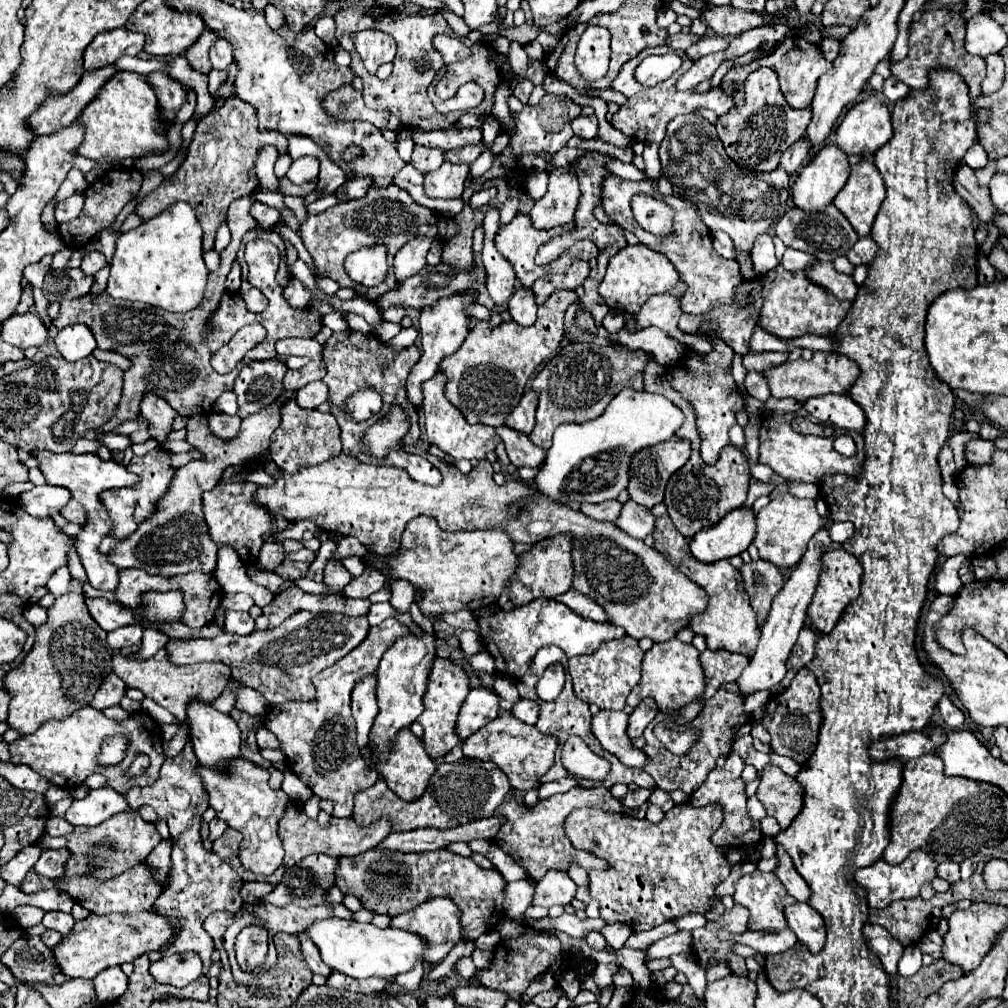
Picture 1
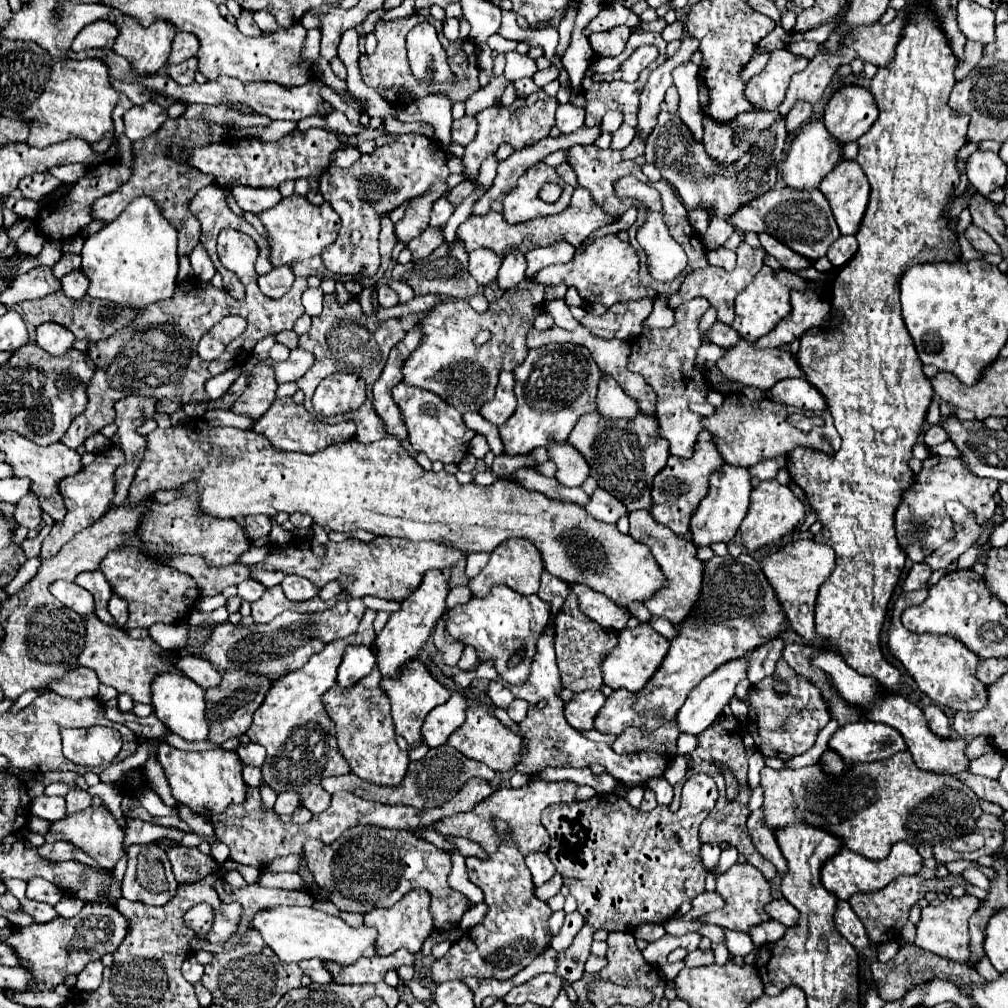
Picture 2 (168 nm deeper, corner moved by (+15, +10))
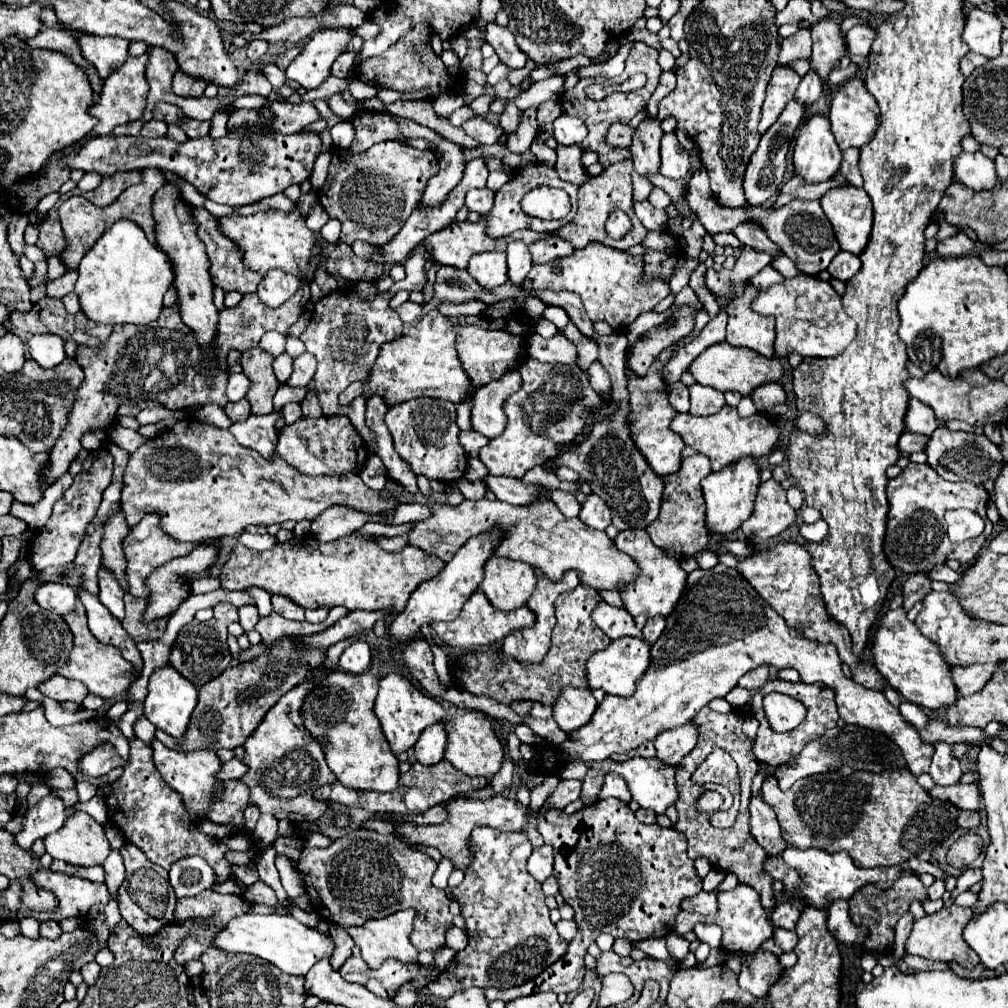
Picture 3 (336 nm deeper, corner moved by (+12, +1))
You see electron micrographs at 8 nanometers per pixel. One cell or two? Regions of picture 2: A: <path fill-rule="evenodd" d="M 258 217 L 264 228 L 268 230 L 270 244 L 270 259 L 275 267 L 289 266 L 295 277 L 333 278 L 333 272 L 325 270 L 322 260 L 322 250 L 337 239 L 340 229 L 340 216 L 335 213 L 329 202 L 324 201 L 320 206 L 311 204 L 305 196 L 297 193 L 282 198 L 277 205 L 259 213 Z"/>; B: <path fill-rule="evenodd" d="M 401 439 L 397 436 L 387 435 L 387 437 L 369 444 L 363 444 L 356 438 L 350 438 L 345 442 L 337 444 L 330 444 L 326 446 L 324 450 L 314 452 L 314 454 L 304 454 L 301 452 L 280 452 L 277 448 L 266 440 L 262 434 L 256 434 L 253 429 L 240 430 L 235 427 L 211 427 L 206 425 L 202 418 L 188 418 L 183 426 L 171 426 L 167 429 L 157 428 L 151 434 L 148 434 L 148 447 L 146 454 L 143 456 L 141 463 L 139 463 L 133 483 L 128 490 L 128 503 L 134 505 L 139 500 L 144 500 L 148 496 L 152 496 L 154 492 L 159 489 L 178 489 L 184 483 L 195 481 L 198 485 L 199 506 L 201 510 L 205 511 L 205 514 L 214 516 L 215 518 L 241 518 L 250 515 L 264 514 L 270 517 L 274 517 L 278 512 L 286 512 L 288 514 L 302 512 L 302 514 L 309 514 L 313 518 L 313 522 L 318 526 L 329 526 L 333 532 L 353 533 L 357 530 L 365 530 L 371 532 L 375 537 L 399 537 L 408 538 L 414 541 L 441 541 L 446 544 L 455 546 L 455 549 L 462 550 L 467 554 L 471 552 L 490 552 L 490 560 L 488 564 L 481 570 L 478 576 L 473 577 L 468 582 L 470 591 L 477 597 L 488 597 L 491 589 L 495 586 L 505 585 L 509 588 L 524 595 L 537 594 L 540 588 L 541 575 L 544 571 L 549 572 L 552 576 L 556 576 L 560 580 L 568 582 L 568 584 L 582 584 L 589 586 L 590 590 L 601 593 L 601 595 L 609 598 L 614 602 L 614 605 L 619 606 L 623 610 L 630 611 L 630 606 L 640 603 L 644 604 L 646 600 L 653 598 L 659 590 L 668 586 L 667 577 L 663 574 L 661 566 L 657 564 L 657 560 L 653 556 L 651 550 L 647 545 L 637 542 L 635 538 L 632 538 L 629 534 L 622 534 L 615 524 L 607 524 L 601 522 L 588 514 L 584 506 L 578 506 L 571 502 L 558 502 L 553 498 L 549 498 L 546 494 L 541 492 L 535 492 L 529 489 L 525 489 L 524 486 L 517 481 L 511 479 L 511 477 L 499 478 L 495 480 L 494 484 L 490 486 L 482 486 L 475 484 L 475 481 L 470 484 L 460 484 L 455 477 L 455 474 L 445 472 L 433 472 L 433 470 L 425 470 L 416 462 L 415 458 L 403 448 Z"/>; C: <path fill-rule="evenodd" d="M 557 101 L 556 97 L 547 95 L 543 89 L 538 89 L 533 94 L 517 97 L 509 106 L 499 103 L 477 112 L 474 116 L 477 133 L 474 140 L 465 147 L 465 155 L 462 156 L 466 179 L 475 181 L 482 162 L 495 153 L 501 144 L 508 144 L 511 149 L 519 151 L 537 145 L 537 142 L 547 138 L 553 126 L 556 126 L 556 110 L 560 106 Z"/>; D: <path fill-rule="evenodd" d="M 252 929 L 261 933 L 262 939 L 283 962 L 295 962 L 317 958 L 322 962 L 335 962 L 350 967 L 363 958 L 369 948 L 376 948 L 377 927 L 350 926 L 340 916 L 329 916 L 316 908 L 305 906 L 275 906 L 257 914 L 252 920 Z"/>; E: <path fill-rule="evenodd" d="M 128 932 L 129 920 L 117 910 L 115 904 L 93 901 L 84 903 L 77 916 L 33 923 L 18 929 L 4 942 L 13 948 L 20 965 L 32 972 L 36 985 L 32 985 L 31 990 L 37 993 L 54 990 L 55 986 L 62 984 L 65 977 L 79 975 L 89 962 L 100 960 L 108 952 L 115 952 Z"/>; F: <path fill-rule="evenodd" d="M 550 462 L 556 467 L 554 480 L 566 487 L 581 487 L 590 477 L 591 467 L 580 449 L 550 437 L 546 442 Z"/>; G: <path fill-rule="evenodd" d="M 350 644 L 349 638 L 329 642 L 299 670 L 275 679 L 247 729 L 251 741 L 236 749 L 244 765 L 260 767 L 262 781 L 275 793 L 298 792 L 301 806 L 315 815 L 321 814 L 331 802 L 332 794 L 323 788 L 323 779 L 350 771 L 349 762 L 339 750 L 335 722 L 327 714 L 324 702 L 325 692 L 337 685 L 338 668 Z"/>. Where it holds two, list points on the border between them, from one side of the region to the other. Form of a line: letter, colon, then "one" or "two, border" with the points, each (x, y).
A: one
B: two, border (490, 552), (501, 541), (509, 537), (524, 536), (540, 552), (545, 570)
C: one
D: one
E: one
F: one
G: two, border (250, 742), (253, 741), (264, 747), (266, 758), (261, 767)

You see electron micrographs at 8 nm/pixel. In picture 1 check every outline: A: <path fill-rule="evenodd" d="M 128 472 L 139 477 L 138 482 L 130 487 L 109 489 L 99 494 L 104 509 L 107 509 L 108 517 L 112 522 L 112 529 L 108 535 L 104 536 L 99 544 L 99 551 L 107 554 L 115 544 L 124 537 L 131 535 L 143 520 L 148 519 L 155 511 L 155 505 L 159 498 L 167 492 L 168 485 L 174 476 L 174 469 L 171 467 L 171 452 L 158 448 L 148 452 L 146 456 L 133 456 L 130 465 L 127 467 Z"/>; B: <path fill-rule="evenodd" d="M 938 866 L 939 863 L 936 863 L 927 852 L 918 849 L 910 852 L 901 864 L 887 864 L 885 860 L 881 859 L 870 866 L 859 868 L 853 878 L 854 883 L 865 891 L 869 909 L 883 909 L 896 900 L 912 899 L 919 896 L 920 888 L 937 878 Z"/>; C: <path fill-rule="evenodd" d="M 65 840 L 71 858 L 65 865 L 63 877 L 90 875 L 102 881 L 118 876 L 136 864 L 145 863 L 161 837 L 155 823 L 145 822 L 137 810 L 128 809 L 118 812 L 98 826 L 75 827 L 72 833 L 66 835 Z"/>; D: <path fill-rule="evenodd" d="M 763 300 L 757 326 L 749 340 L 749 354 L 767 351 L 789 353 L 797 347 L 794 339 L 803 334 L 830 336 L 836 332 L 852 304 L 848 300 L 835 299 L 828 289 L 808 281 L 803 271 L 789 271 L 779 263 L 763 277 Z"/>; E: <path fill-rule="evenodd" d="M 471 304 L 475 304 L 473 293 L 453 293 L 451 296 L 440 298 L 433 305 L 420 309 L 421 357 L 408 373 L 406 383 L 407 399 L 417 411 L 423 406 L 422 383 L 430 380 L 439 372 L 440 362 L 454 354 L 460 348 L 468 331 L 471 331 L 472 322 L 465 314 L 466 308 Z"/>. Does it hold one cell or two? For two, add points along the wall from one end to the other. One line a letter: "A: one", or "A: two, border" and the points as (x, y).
A: one
B: one
C: one
D: two, border (757, 326), (782, 339), (793, 339)
E: one

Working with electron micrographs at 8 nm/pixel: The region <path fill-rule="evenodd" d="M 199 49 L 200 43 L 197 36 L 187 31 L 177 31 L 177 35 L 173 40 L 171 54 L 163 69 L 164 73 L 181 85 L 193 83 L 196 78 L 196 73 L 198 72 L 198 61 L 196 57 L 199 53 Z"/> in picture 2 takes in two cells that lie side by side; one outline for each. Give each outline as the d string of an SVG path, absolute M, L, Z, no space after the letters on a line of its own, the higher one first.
M177 31L167 62L181 63L192 57L197 57L199 49L200 43L197 36L187 31Z
M192 57L181 63L167 62L163 71L181 85L191 84L195 81L198 72L198 61L196 57Z

